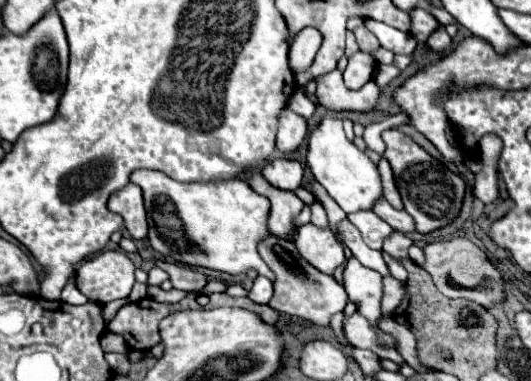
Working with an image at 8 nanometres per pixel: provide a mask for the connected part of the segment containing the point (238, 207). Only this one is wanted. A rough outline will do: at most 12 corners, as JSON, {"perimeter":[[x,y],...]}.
{"perimeter":[[134,170],[166,260],[256,270],[270,202],[246,180]]}

